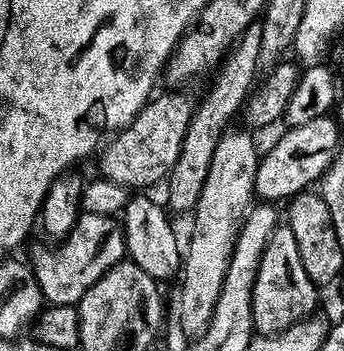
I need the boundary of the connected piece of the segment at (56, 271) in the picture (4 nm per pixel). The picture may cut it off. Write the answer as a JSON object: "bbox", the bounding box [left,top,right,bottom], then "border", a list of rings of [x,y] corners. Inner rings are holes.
{"bbox":[28,213,126,306],"border":[[[79,213],[72,232],[55,246],[58,246],[55,250],[50,246],[34,246],[28,257],[42,297],[52,306],[77,306],[84,292],[88,292],[108,268],[126,258],[126,238],[117,217]]]}

